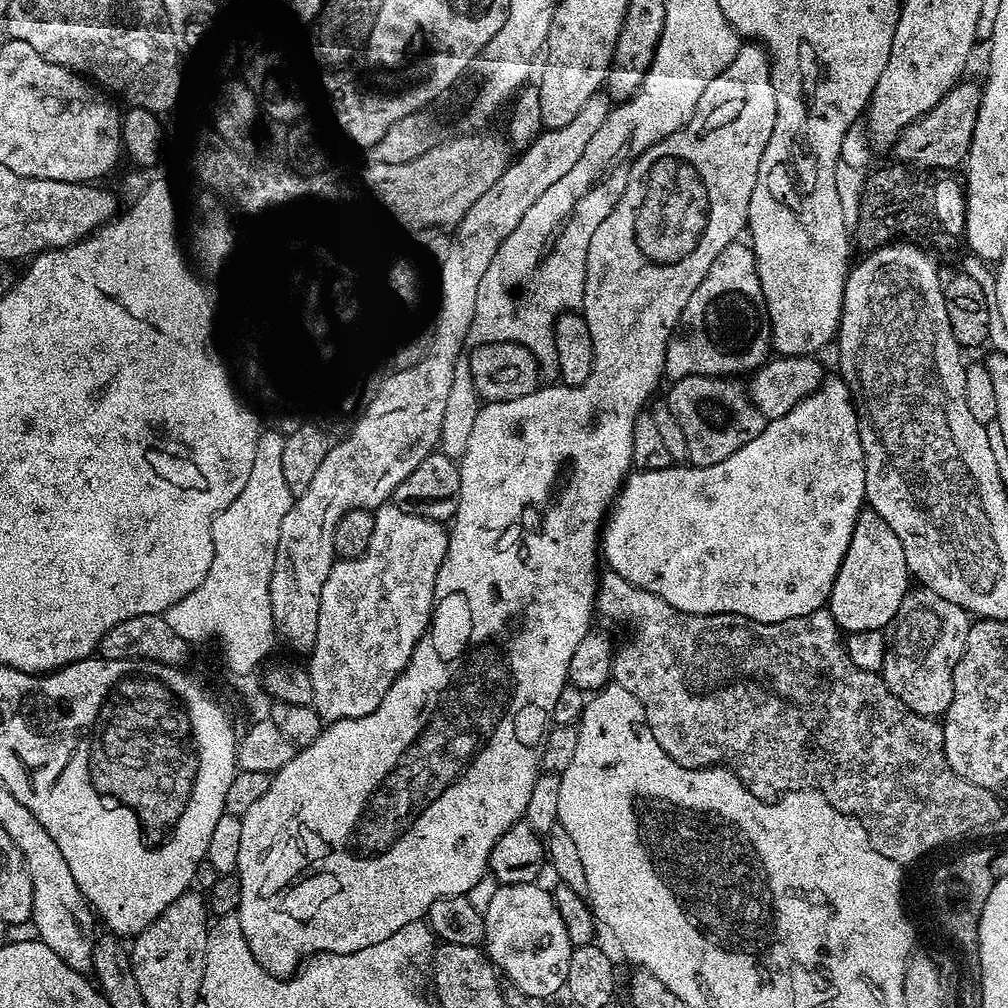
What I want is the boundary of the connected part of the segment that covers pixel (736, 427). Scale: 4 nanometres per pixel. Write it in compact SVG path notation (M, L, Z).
M687 376L671 385L666 403L674 418L678 418L682 434L686 434L688 460L695 467L714 466L762 434L764 416L753 402L749 389L745 385L743 388L740 382L726 376Z

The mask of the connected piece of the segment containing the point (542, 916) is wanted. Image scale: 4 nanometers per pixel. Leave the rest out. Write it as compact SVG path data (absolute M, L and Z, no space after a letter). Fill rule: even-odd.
M533 882L531 884L500 884L497 887L494 898L490 898L490 906L486 906L484 914L484 943L482 945L485 952L488 954L489 960L496 965L497 969L507 979L512 980L517 984L518 990L525 993L525 995L535 998L537 1001L544 1000L547 996L552 996L556 991L563 989L568 983L568 971L570 970L570 954L573 950L573 942L570 934L566 934L566 922L562 922L562 914L558 914L558 906L556 905L555 895L551 891L548 892L544 888L539 888L539 883Z

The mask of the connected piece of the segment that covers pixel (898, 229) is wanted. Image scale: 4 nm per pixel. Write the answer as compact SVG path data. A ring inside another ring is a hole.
M896 166L900 168L880 168L873 176L869 175L864 181L864 193L861 195L860 207L858 209L858 216L860 216L860 236L869 245L869 249L875 250L877 248L883 248L885 244L895 241L897 238L903 238L908 242L920 242L923 241L923 236L929 236L938 247L944 248L947 244L952 244L963 233L964 230L964 185L959 179L956 180L951 171L948 170L909 170L904 166Z

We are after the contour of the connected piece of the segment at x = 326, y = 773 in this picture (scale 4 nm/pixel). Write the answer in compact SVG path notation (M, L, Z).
M745 43L736 52L734 62L730 62L730 66L726 66L726 70L722 70L722 74L718 74L718 78L714 78L714 82L710 82L710 86L706 86L706 91L702 94L702 98L698 98L698 106L694 110L694 114L688 119L688 125L685 128L679 128L674 134L662 138L654 146L647 148L634 162L622 198L618 198L618 202L614 206L614 210L610 210L606 222L602 222L602 226L598 226L598 230L594 230L594 234L590 238L590 250L586 258L586 286L584 287L584 302L582 305L582 315L592 335L594 346L596 347L594 350L594 366L592 367L590 378L586 378L586 382L582 386L574 386L573 388L565 388L563 386L547 388L547 386L544 386L535 392L526 394L522 398L489 400L479 405L481 408L477 410L476 417L472 420L472 429L468 432L468 441L464 444L464 453L458 456L460 495L456 502L456 515L453 516L450 521L446 558L442 558L442 566L438 570L438 578L434 586L434 594L436 595L438 606L432 609L432 622L428 626L428 631L425 632L422 639L418 642L418 646L414 646L414 654L410 658L410 662L402 670L402 674L398 674L398 678L394 678L390 690L386 690L386 698L382 698L378 710L374 710L362 718L334 720L327 726L321 727L318 738L314 742L310 742L305 748L299 749L299 751L292 755L290 759L274 773L270 786L266 790L266 794L262 794L262 798L258 798L258 802L254 802L254 806L250 806L250 810L246 810L246 814L240 817L240 821L242 822L242 843L238 846L236 872L240 877L242 898L240 899L240 911L238 915L242 922L242 934L246 934L246 942L250 946L254 958L271 976L279 976L281 978L291 977L293 973L299 969L305 958L314 956L317 952L350 954L354 950L366 950L366 946L374 946L374 942L383 942L385 938L390 938L390 934L398 934L398 930L402 930L402 926L406 926L415 920L424 920L425 917L427 917L430 906L434 906L434 902L438 898L467 896L469 890L474 886L478 886L480 879L488 872L488 859L490 858L490 850L494 850L494 842L498 842L498 838L502 838L502 834L506 834L506 830L510 830L510 826L514 826L524 820L526 802L530 802L530 794L534 790L534 782L540 777L542 771L540 766L540 753L542 751L544 737L550 728L554 702L558 702L558 694L562 694L564 685L568 683L570 657L574 654L575 648L578 647L578 642L582 642L582 638L586 638L590 635L591 628L588 627L592 624L592 612L594 616L598 608L598 571L596 572L596 556L598 560L598 553L602 548L601 532L606 523L606 517L609 515L616 497L619 496L625 480L628 479L634 468L634 459L632 457L634 454L634 422L640 417L640 413L645 411L647 404L644 403L655 394L656 387L659 386L660 380L662 381L668 342L677 331L680 315L686 310L686 304L690 302L690 296L694 294L694 290L698 290L698 282L702 282L702 278L706 278L706 270L710 270L710 266L714 266L714 258L718 258L718 254L722 254L722 250L726 250L726 246L733 244L737 237L739 237L736 235L738 235L739 232L743 233L748 227L750 194L754 194L754 186L758 178L758 166L762 162L762 154L766 150L766 142L770 142L770 134L774 130L775 121L776 103L774 102L774 86L772 85L772 73L770 71L768 54L759 43Z

